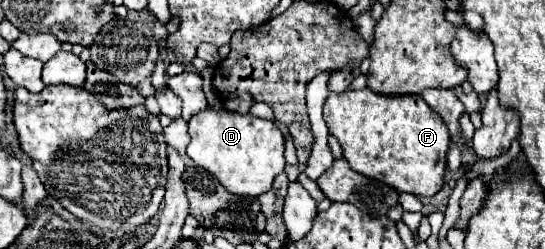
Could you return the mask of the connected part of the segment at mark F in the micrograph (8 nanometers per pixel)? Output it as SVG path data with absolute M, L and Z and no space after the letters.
M368 88L330 94L324 104L324 120L328 132L338 138L344 158L352 170L380 180L396 188L396 192L408 192L414 196L434 196L442 188L446 174L446 154L452 144L452 136L444 120L440 120L440 116L422 100L422 96L382 96Z

